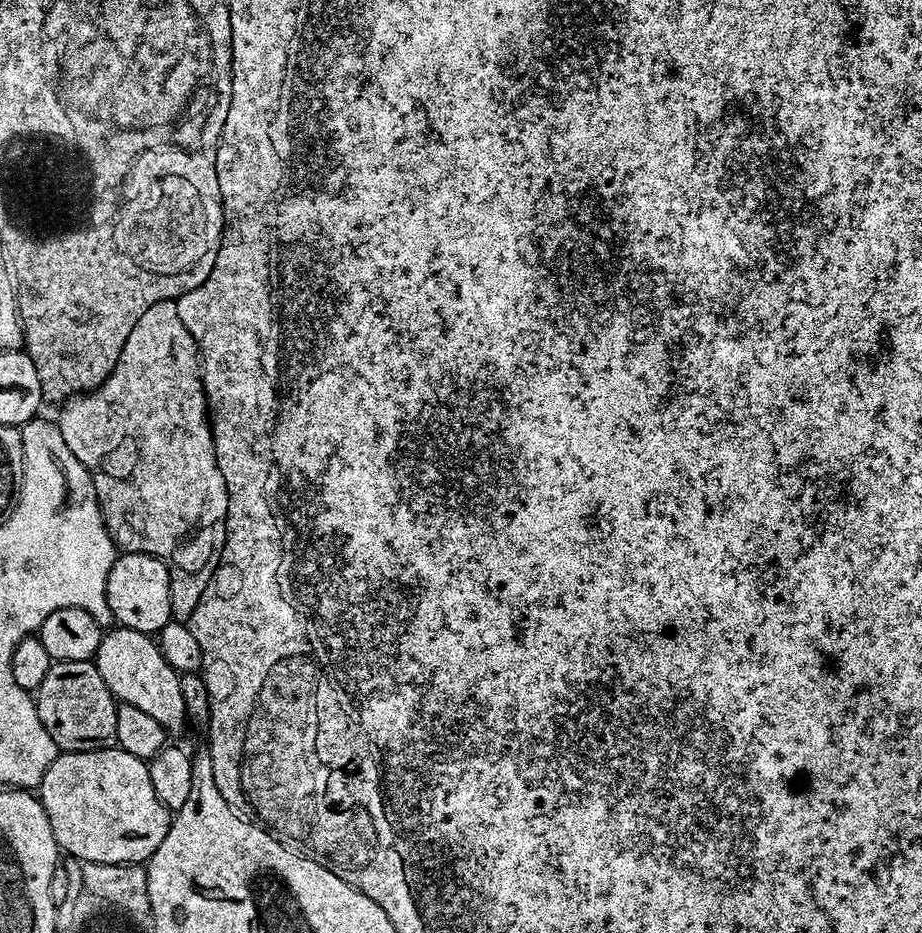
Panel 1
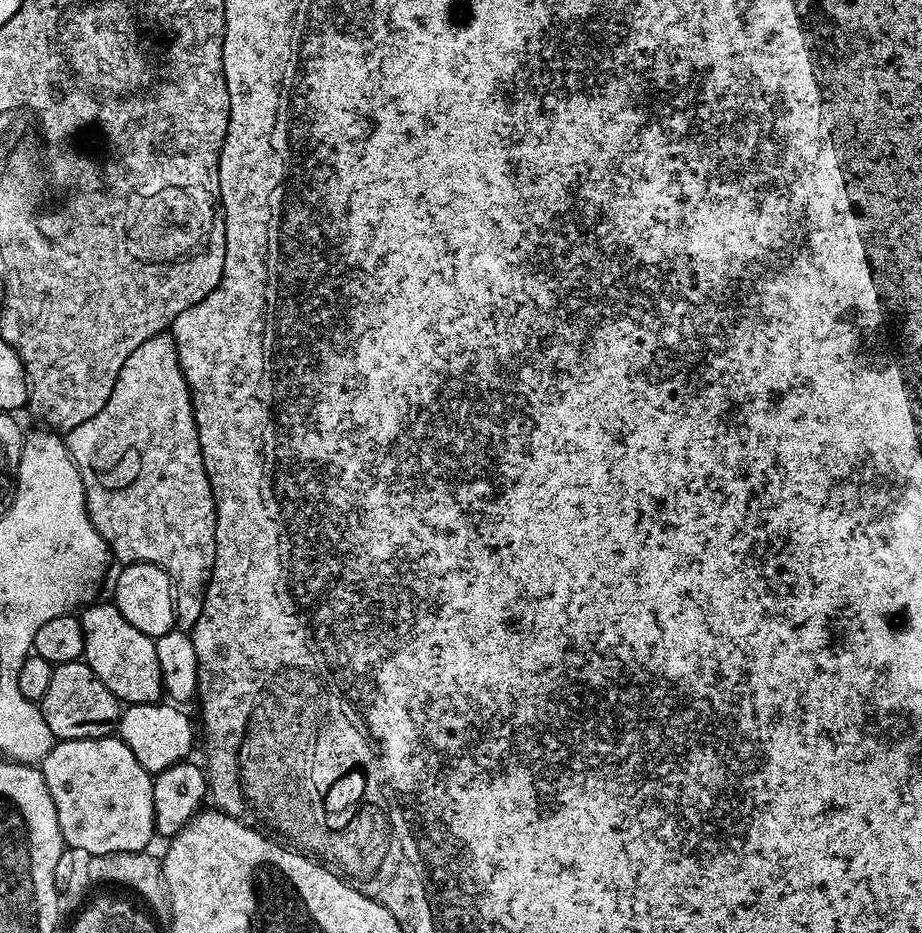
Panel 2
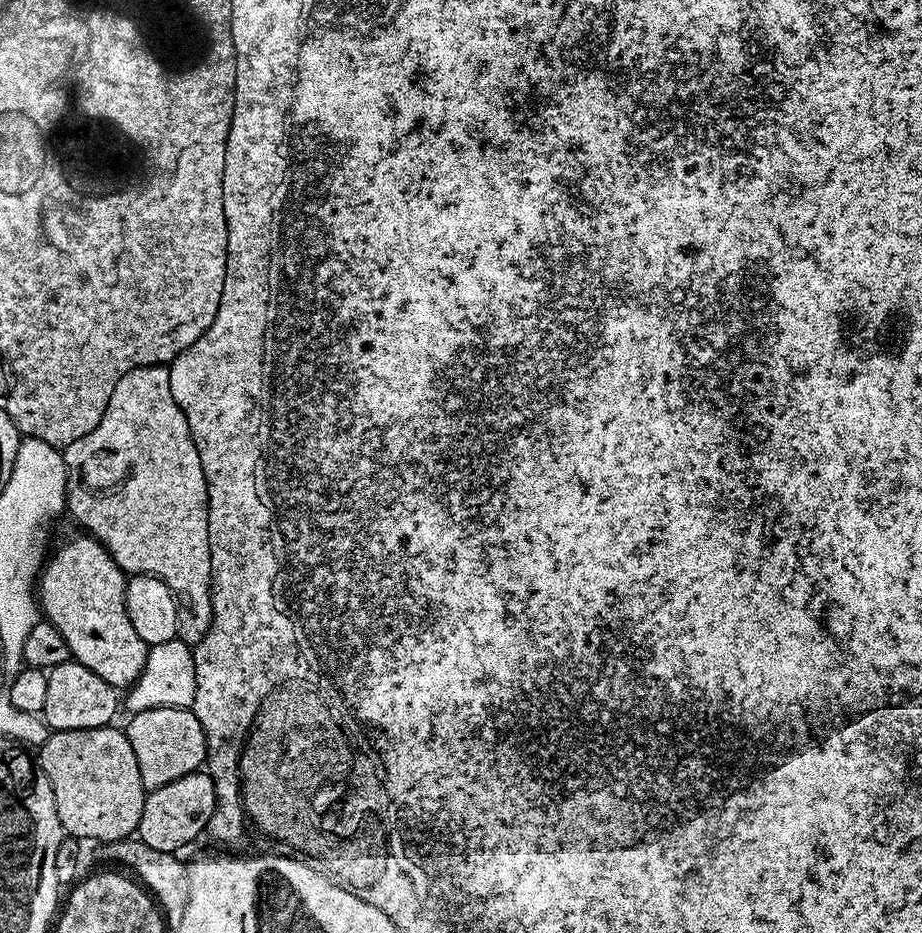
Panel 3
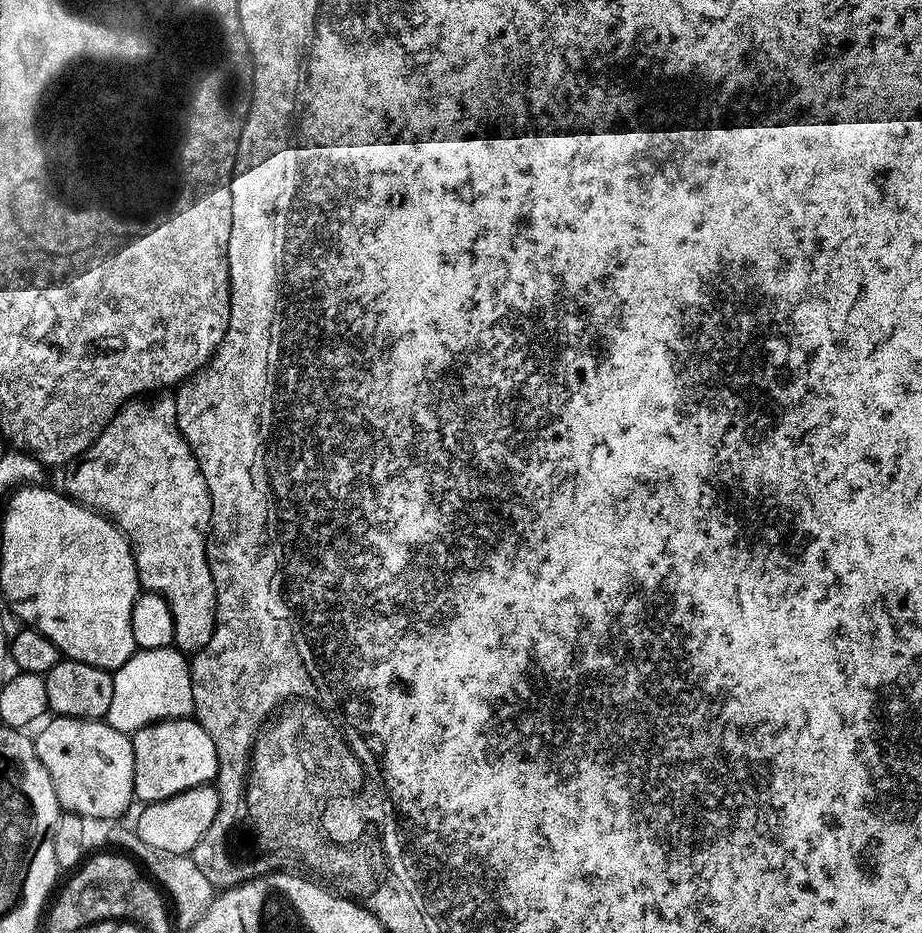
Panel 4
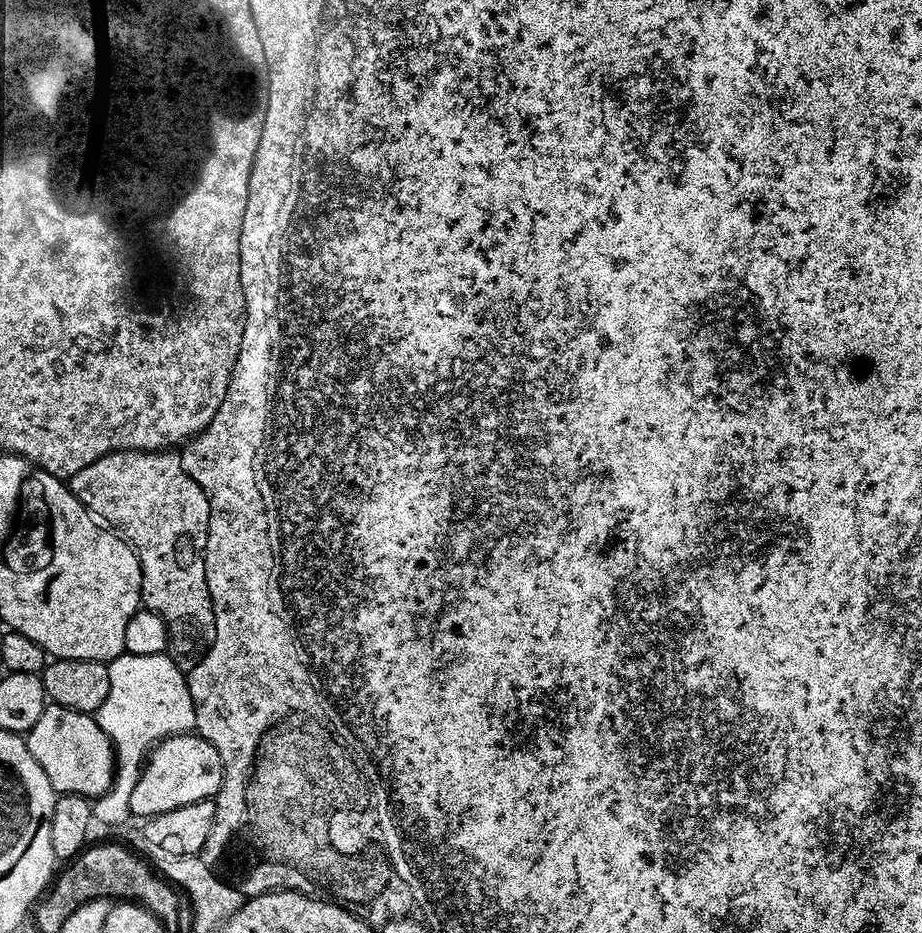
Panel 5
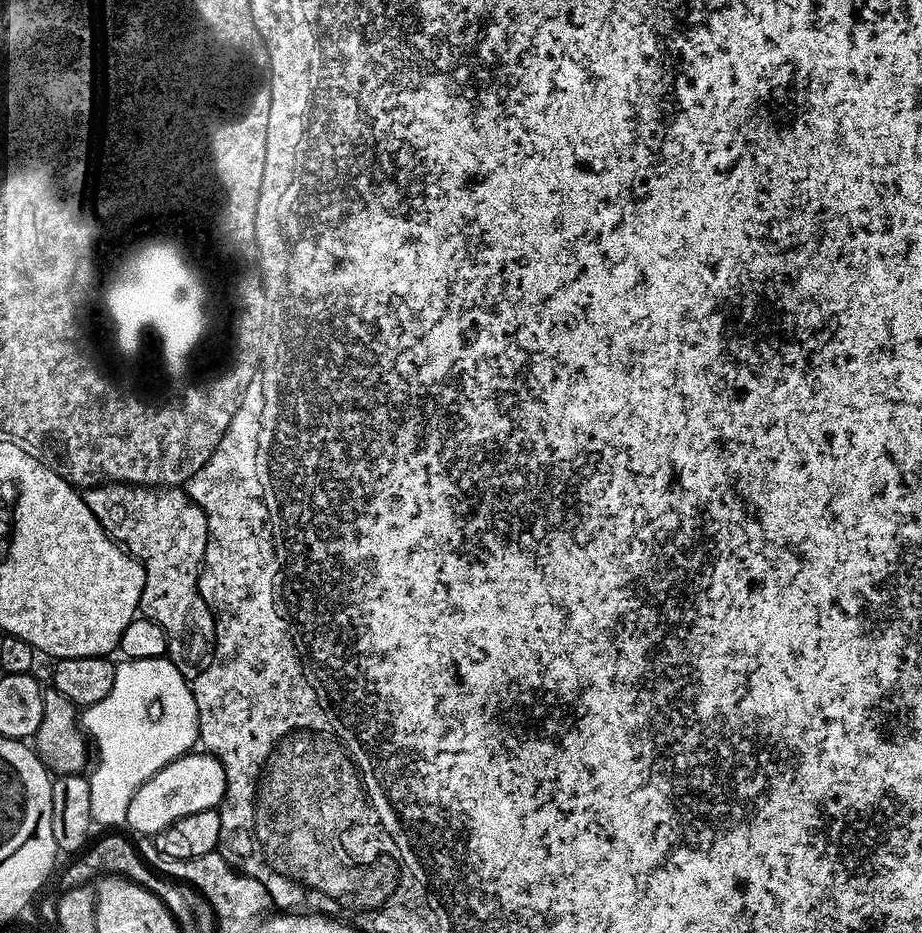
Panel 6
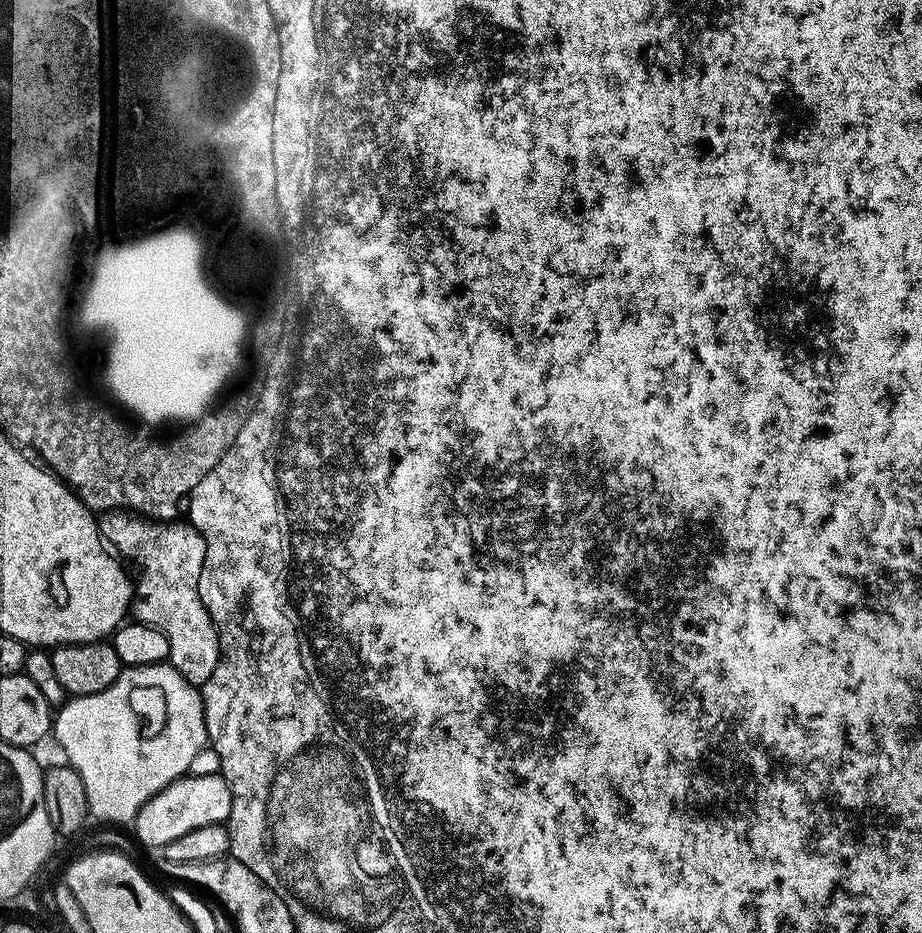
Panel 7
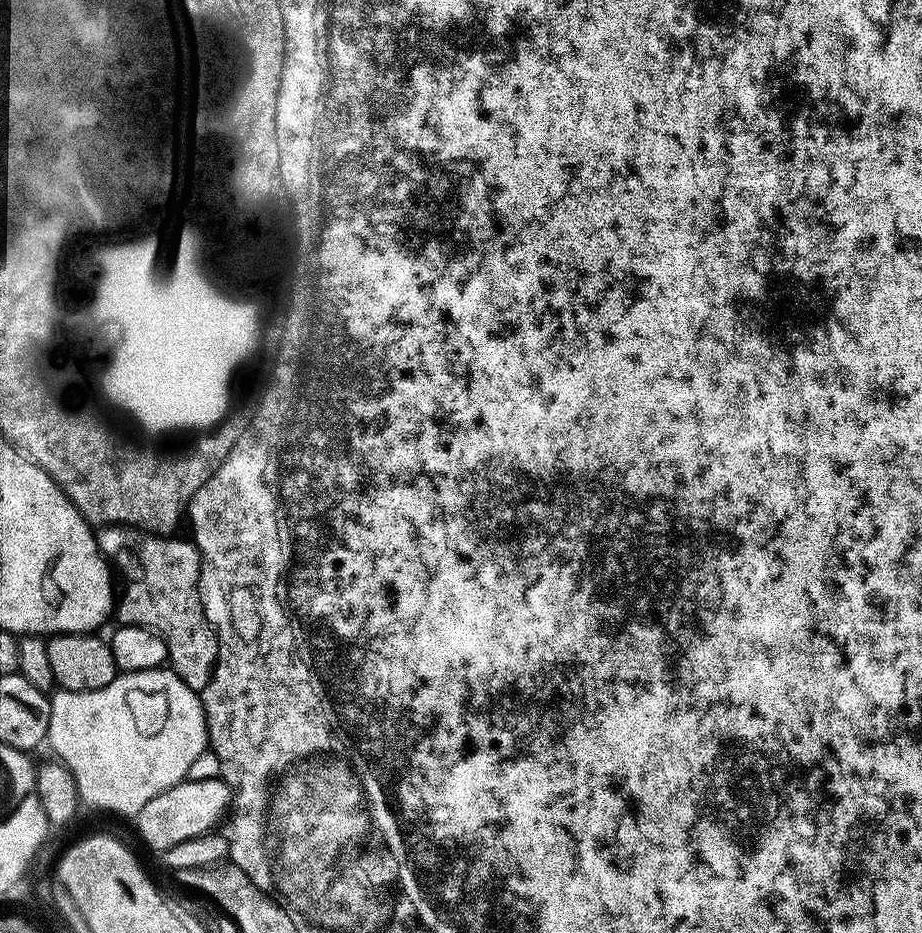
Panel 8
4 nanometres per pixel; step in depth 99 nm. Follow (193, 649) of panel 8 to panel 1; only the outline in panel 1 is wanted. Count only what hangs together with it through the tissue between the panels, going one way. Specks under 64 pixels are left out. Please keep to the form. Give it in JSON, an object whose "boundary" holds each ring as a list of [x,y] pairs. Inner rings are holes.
{"boundary":[[[163,300],[150,306],[150,310],[146,310],[146,314],[138,318],[134,330],[130,330],[130,338],[126,338],[126,346],[122,346],[122,354],[112,373],[97,388],[73,396],[71,400],[65,401],[61,408],[64,409],[61,410],[60,416],[58,415],[58,423],[62,430],[62,438],[66,438],[66,446],[70,446],[74,458],[78,458],[78,462],[82,462],[82,466],[86,466],[90,474],[92,484],[96,487],[96,500],[100,504],[100,512],[104,515],[104,525],[107,526],[108,533],[112,535],[113,544],[124,552],[145,552],[148,556],[157,556],[168,565],[172,615],[177,621],[187,621],[192,615],[194,606],[198,606],[198,598],[202,598],[202,590],[206,590],[224,549],[228,529],[228,487],[216,461],[210,409],[200,370],[198,345],[194,342],[191,329],[184,325],[184,320],[178,318],[175,301]]]}

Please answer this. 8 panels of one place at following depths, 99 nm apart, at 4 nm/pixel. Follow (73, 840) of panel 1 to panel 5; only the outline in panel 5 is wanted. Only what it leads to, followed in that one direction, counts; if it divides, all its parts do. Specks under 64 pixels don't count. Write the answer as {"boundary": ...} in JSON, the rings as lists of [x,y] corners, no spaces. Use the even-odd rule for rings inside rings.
{"boundary":[[[49,703],[42,710],[42,718],[26,733],[26,743],[30,754],[34,754],[34,762],[42,766],[46,778],[50,778],[50,786],[58,794],[99,798],[111,788],[116,774],[116,753],[95,715]]]}

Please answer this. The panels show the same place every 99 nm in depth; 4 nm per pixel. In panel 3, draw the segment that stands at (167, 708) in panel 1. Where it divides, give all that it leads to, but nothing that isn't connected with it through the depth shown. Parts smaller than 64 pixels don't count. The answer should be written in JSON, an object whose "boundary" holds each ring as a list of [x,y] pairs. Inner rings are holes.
{"boundary":[[[87,534],[79,535],[66,541],[53,556],[51,553],[47,557],[38,577],[40,610],[43,619],[49,620],[62,634],[62,638],[66,638],[66,646],[70,646],[72,651],[71,659],[94,670],[94,674],[98,674],[98,678],[106,681],[111,688],[127,690],[142,674],[150,646],[142,642],[142,638],[138,638],[134,631],[134,626],[130,626],[124,601],[125,572],[116,565],[114,558],[100,545],[99,540],[94,540]]]}

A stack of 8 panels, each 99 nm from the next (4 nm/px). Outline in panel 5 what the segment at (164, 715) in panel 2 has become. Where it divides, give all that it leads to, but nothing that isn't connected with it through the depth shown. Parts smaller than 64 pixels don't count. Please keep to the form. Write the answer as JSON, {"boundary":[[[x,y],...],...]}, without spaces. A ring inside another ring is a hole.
{"boundary":[[[198,734],[168,736],[149,752],[140,781],[130,793],[128,810],[133,817],[151,818],[166,814],[166,810],[178,810],[178,806],[190,806],[190,802],[213,799],[221,786],[222,758],[210,742]]]}

